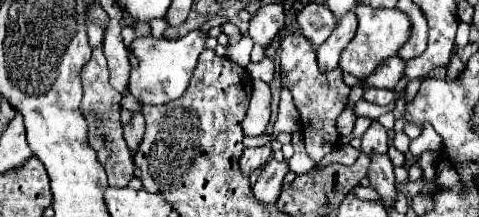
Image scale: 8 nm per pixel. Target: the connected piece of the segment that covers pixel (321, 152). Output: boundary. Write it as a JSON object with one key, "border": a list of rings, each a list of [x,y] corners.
{"border":[[[291,34],[281,42],[281,78],[289,86],[293,94],[293,102],[301,114],[301,128],[303,128],[307,154],[315,164],[319,164],[325,154],[337,148],[339,134],[335,128],[335,120],[345,108],[351,88],[345,86],[345,82],[341,80],[339,68],[331,72],[321,72],[317,68],[315,46],[303,34]]]}

